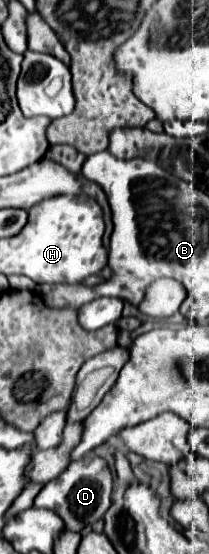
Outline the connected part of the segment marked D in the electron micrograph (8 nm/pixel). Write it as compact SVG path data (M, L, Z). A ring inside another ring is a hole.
M88 454L82 460L72 462L58 478L44 484L34 498L34 508L54 510L66 522L70 532L80 532L84 526L92 526L104 516L104 512L110 508L110 492L112 474L106 470L106 462L96 454Z

